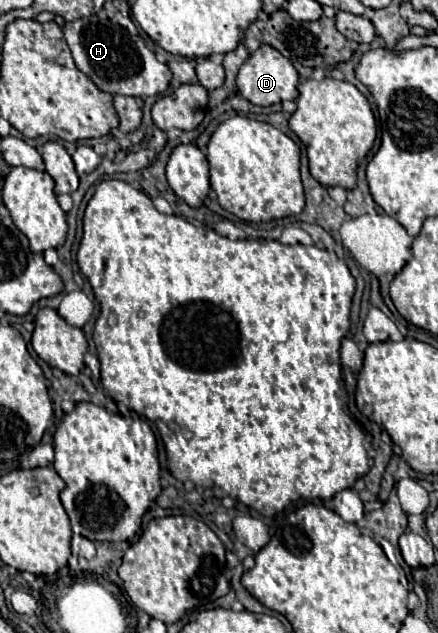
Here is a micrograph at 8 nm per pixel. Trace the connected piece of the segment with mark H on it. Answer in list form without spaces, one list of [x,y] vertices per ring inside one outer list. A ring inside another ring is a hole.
[[[97,16],[89,18],[77,18],[73,22],[63,24],[63,34],[69,44],[69,50],[73,54],[75,66],[93,80],[93,84],[115,96],[163,96],[171,82],[171,70],[157,62],[155,54],[145,46],[145,42],[139,36],[131,36],[125,28],[119,24],[113,24],[109,20],[99,20]]]

